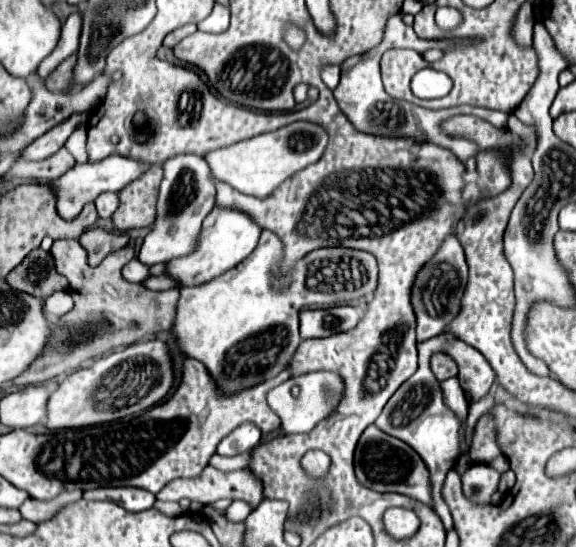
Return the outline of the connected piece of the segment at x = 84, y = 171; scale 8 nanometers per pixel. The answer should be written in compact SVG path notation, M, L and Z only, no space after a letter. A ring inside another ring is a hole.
M112 154L100 162L88 162L88 164L76 164L74 168L70 168L64 176L56 178L56 180L36 180L38 184L50 184L50 188L54 190L54 196L56 196L56 210L58 214L64 218L64 220L72 220L76 218L84 204L92 202L98 194L102 192L118 192L122 190L130 180L136 180L140 174L144 172L144 166L142 162L138 160L132 160L132 158L124 158L124 156L118 156L118 154Z

